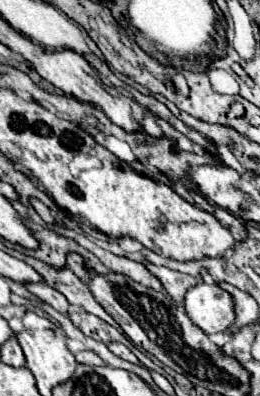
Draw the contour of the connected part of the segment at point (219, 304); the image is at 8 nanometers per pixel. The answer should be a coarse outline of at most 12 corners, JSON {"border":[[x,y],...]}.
{"border":[[197,284],[185,312],[207,334],[227,330],[235,300],[219,284]]}

